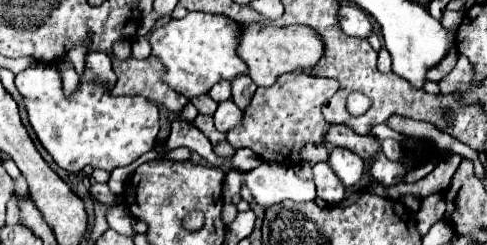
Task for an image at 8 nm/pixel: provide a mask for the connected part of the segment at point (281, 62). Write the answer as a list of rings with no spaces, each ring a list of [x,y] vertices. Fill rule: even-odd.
[[[251,25],[243,27],[243,41],[237,49],[239,57],[249,67],[249,77],[257,87],[273,85],[275,79],[289,71],[311,71],[325,53],[325,41],[307,25],[289,25],[289,27],[267,27]]]

